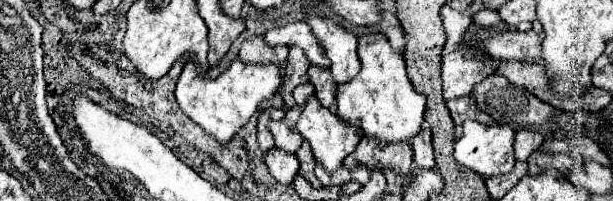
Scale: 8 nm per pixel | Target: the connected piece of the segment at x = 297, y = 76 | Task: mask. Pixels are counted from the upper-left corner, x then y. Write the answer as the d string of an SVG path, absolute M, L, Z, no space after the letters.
M289 47L289 63L285 67L287 75L283 79L283 91L281 91L281 97L287 105L287 109L291 109L295 105L293 89L297 85L303 85L309 81L307 69L309 69L309 59L305 57L305 53L299 47Z

